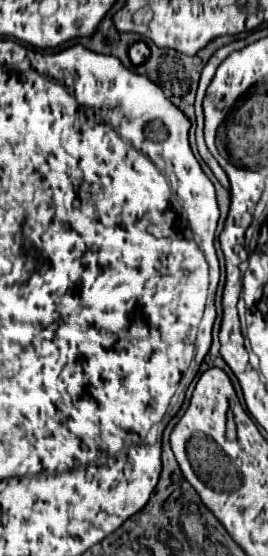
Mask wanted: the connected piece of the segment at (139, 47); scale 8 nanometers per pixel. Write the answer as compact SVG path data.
M135 42L131 48L129 48L129 58L131 62L137 66L137 64L143 64L147 58L149 58L149 48L145 42Z

